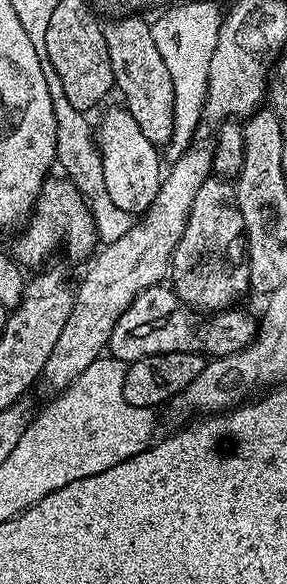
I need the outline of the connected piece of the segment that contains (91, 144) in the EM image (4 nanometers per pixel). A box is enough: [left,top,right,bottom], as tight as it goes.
[50,79,136,245]

